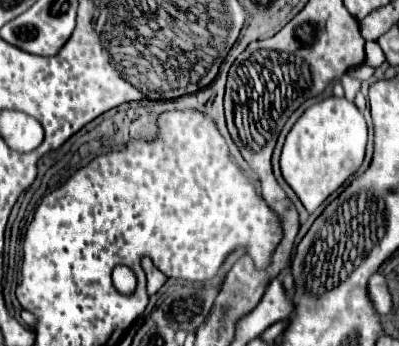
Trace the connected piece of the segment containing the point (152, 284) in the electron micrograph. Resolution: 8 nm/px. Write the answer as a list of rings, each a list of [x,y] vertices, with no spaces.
[[[143,257],[141,260],[141,265],[145,269],[146,279],[147,279],[147,293],[153,295],[159,291],[163,286],[163,283],[167,281],[167,277],[153,265],[153,261],[149,257]]]

